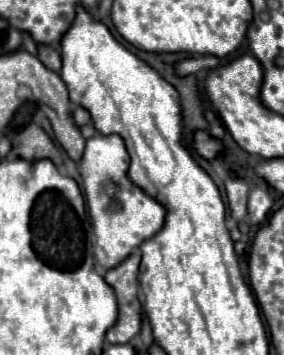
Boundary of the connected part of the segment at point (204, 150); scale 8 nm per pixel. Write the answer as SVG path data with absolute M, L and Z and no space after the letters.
M194 131L194 149L204 159L214 159L224 151L222 143L218 139L212 139L206 131Z

